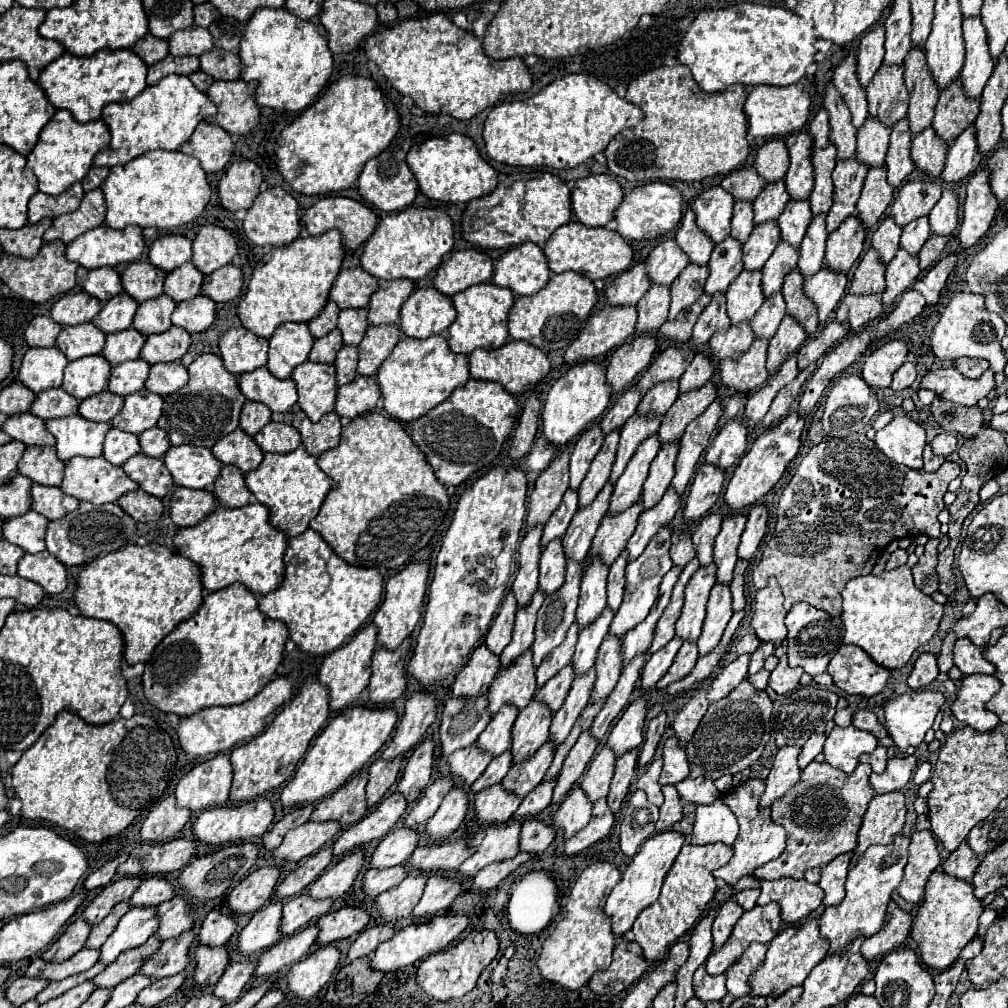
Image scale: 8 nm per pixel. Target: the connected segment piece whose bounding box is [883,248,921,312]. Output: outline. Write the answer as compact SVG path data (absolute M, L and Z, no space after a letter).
M899 248L895 258L887 264L887 288L883 292L883 308L889 312L895 304L895 300L919 278L919 258L909 254L907 250Z

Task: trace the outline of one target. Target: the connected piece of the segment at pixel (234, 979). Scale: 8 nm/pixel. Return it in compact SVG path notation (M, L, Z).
M239 960L239 962L231 962L227 966L223 978L215 984L213 994L219 996L219 998L223 998L227 1004L237 1002L237 998L241 996L245 984L253 976L257 964L259 964L259 960Z

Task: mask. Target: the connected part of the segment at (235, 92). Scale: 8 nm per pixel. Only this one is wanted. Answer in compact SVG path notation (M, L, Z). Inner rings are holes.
M215 80L207 96L217 106L217 114L209 122L221 126L225 132L247 134L259 124L259 106L251 100L249 84L243 84L243 80Z

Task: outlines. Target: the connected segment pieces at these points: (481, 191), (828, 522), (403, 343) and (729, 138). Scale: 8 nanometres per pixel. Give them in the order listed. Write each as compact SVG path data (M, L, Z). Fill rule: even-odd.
M459 132L429 137L425 142L415 144L409 150L405 162L413 172L421 194L425 194L429 200L445 204L471 202L473 198L489 194L497 186L497 172L481 158L475 142Z
M857 432L847 438L823 440L801 460L791 482L781 494L775 532L752 573L754 587L765 588L769 578L777 578L785 596L785 610L791 610L791 604L795 602L809 602L819 610L823 608L829 616L839 616L841 590L845 584L851 578L869 574L891 540L919 534L927 534L929 538L941 536L937 514L945 508L943 494L953 478L957 478L955 462L945 462L933 474L927 474L925 470L909 470L887 460L865 432Z
M443 334L429 336L425 340L403 336L393 352L383 360L377 370L377 386L383 396L383 408L389 416L413 422L427 414L431 408L441 404L455 388L469 380L469 360L465 354L449 350Z
M683 64L675 66L661 66L653 68L635 80L629 82L625 100L639 106L643 112L643 120L639 126L619 132L609 146L605 148L607 168L611 174L621 176L625 180L633 182L669 182L669 180L681 180L681 182L695 182L707 176L715 174L729 174L745 162L749 154L749 144L745 140L747 134L747 120L743 112L743 100L745 100L745 86L735 84L731 88L725 88L715 94L703 92L695 80L691 80L691 72L683 68Z

